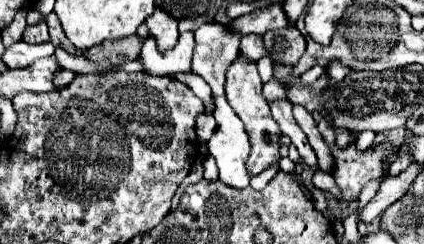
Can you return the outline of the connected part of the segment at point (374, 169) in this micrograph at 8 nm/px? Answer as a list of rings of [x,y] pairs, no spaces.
[[[320,113],[314,117],[314,121],[316,121],[322,137],[326,139],[326,143],[332,149],[332,155],[336,159],[336,167],[334,167],[332,175],[334,175],[334,179],[336,179],[336,183],[342,189],[342,195],[346,199],[358,197],[362,187],[368,181],[386,175],[386,169],[384,169],[384,159],[386,159],[384,147],[360,153],[360,151],[356,151],[356,145],[352,143],[348,149],[340,149],[334,143],[332,125]]]

